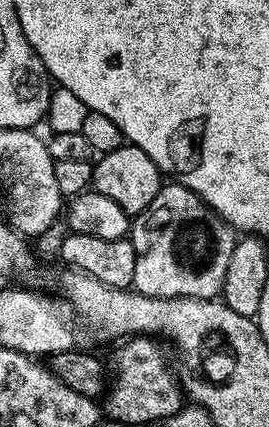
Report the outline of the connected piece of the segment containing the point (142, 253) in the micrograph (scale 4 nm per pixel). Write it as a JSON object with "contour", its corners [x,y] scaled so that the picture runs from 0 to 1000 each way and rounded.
{"contour":[[[617,426],[543,489],[494,508],[476,560],[506,585],[494,681],[580,698],[788,703],[833,670],[877,543],[714,445]]]}

